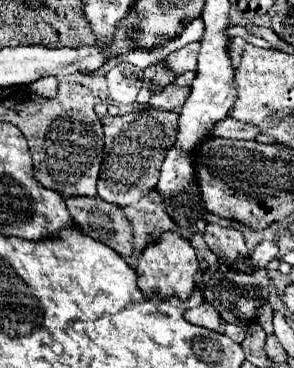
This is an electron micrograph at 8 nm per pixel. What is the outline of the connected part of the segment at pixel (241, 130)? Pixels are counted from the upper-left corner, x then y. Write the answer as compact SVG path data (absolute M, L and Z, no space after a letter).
M225 118L225 120L219 120L219 124L211 130L213 136L219 136L219 138L241 138L241 140L253 140L259 132L257 128L249 126L249 124L243 124L243 122L237 122L233 118Z

